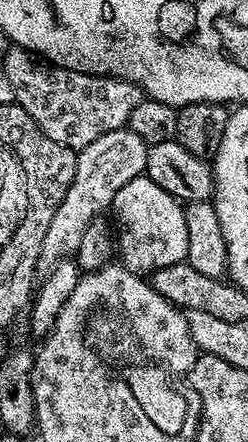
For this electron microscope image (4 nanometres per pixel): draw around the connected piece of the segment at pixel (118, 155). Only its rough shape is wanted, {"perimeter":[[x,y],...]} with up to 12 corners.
{"perimeter":[[124,127],[78,150],[53,211],[40,274],[78,254],[85,227],[146,174],[148,148]]}

